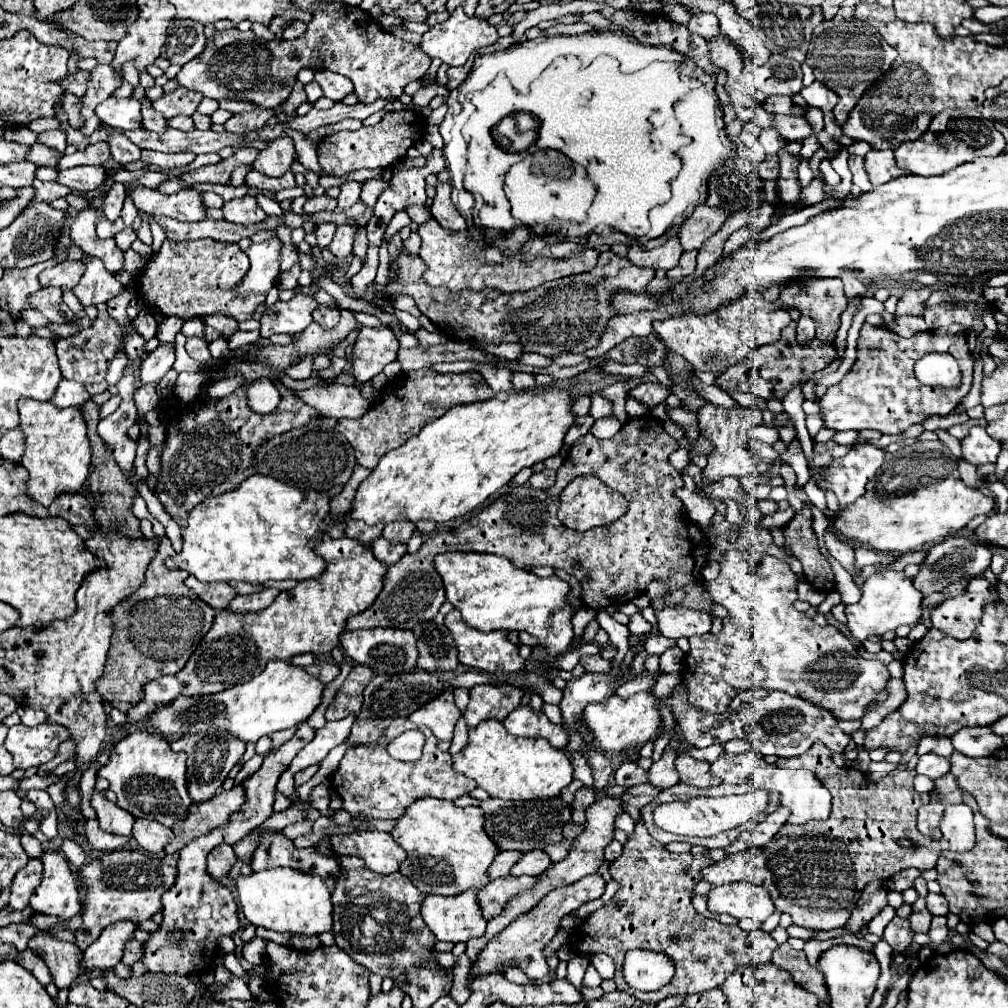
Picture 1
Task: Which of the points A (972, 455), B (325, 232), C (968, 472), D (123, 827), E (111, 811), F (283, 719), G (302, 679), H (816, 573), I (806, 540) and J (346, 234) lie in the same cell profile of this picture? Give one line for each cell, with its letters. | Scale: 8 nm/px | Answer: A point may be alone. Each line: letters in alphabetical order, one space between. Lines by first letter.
A
B
C
D E
F G
H I
J

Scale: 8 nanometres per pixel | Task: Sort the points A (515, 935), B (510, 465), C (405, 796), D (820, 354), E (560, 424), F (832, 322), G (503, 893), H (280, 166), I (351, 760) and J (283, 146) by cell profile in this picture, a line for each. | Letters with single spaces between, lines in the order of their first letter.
A
B E
C I
D
F
G
H J

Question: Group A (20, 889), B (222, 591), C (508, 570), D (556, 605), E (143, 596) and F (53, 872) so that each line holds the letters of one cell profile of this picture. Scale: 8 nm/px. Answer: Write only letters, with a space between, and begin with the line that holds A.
A
B
C D
E
F

